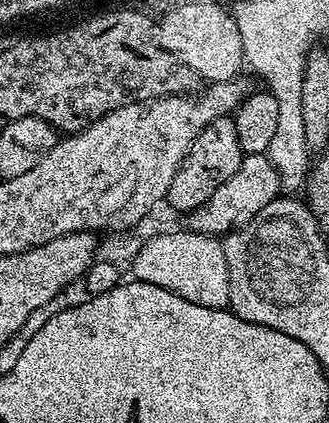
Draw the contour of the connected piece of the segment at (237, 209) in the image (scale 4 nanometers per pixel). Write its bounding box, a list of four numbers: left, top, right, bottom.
[188,155,281,238]

